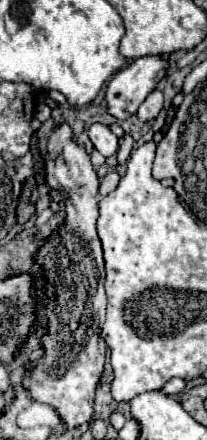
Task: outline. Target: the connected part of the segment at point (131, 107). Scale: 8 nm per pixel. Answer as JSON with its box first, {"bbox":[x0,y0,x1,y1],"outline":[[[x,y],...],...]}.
{"bbox":[107,58,167,122],"outline":[[[137,58],[119,70],[107,84],[107,112],[121,122],[133,116],[165,76],[165,68],[167,62],[163,58]]]}

